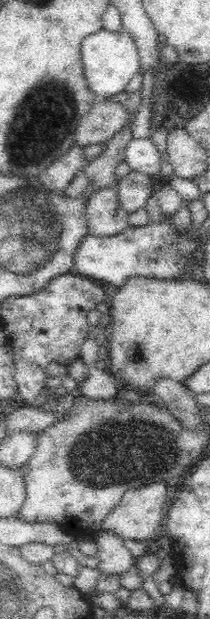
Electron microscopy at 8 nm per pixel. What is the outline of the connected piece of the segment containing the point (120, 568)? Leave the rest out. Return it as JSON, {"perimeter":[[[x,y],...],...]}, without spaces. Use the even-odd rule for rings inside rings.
{"perimeter":[[[103,531],[95,539],[98,547],[99,571],[101,573],[122,574],[133,567],[133,556],[125,545],[126,540],[113,531]]]}

